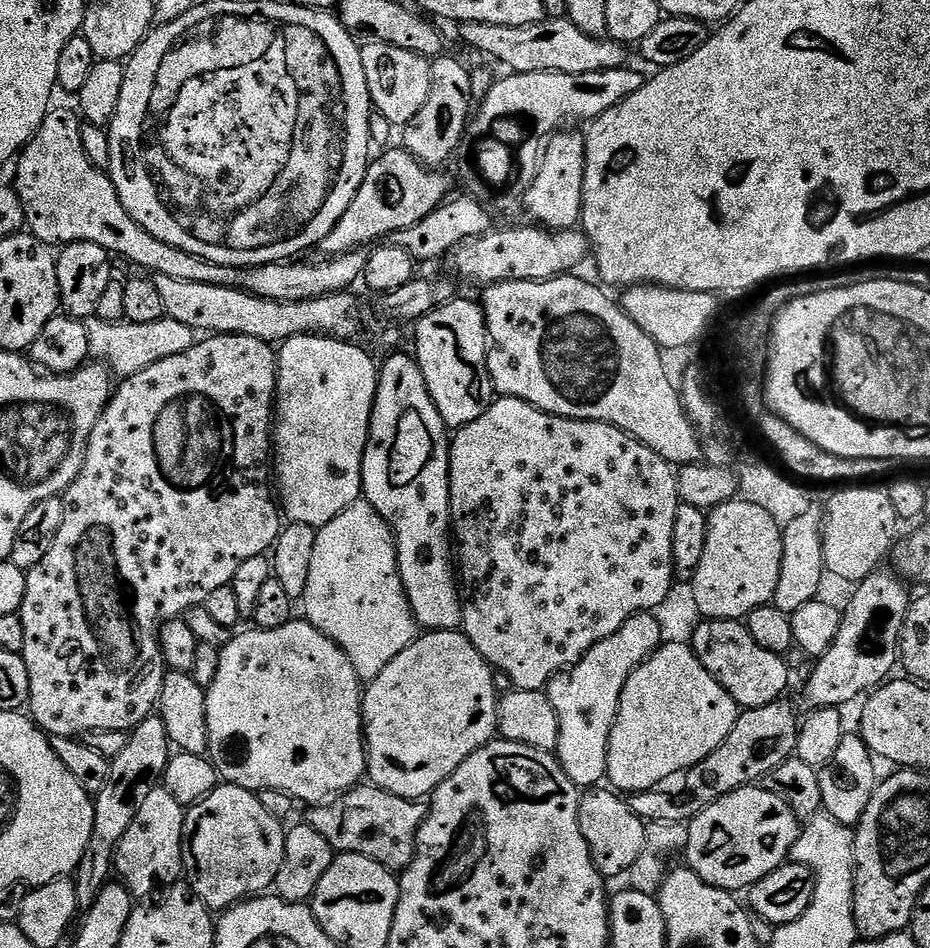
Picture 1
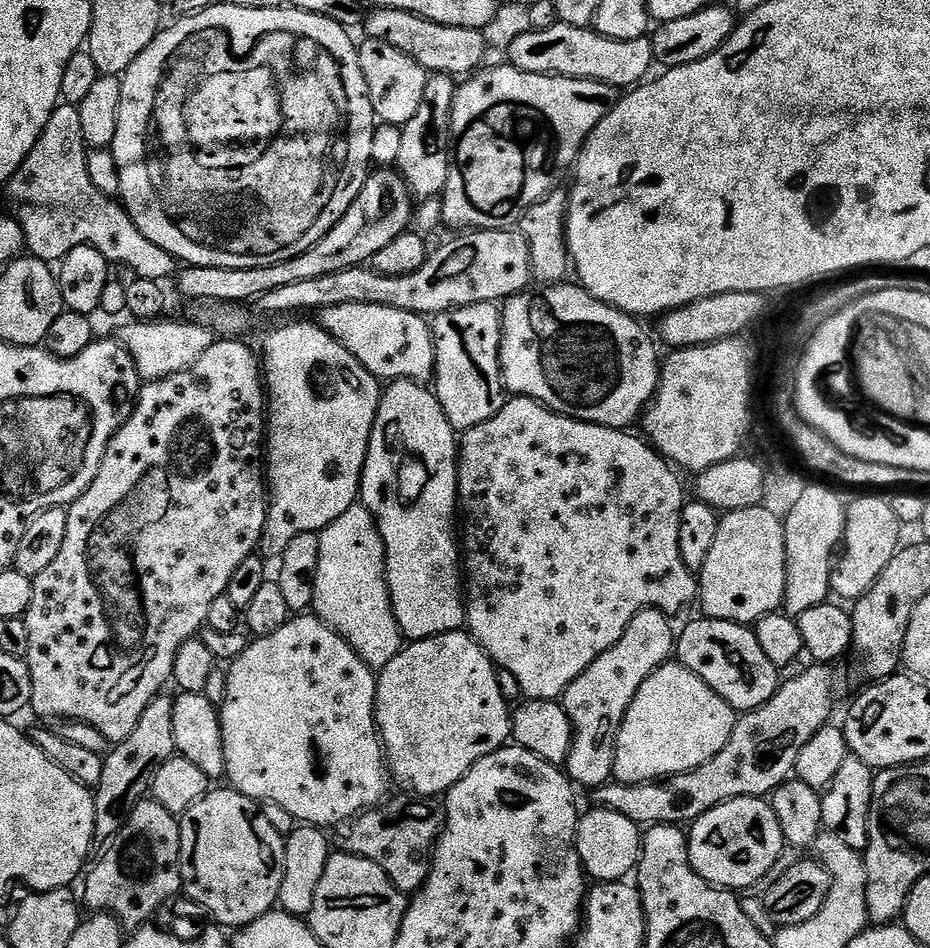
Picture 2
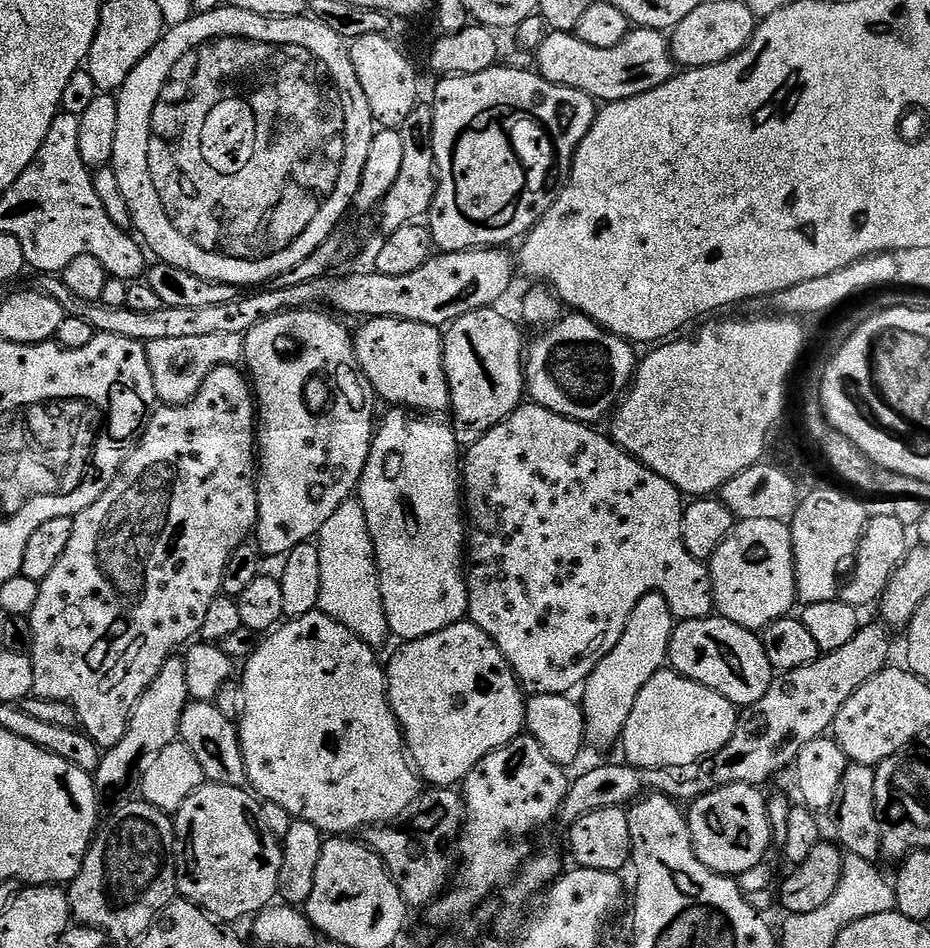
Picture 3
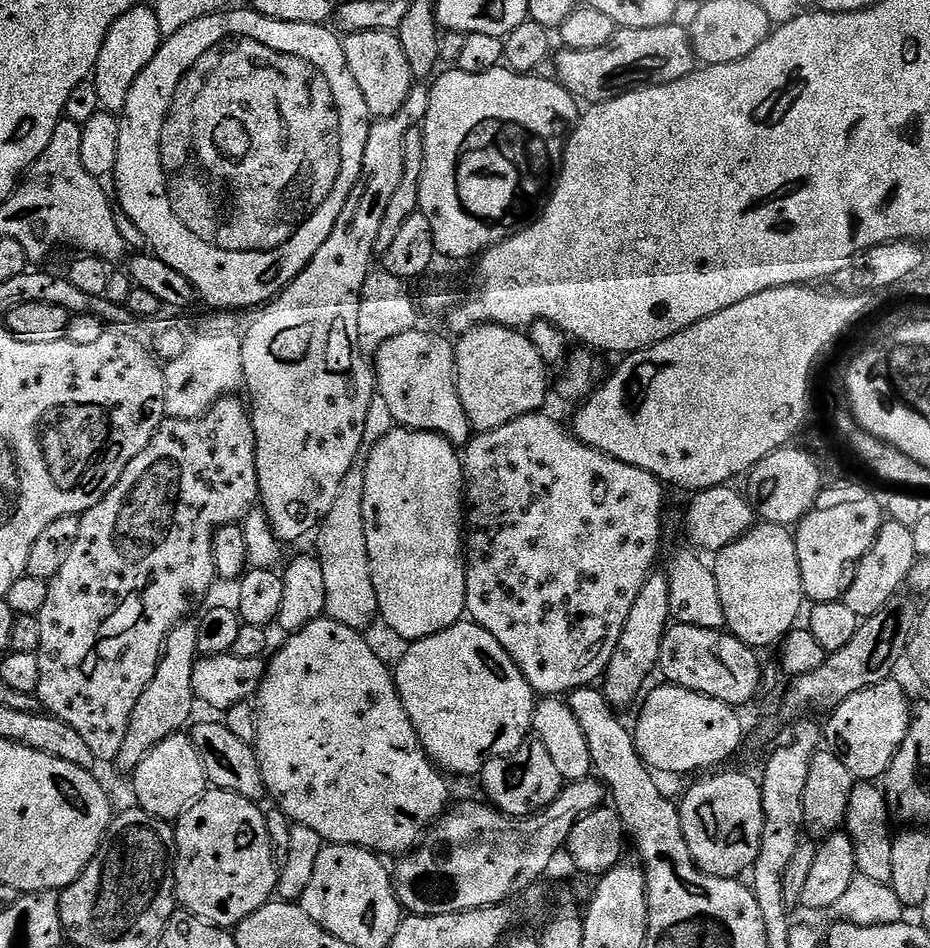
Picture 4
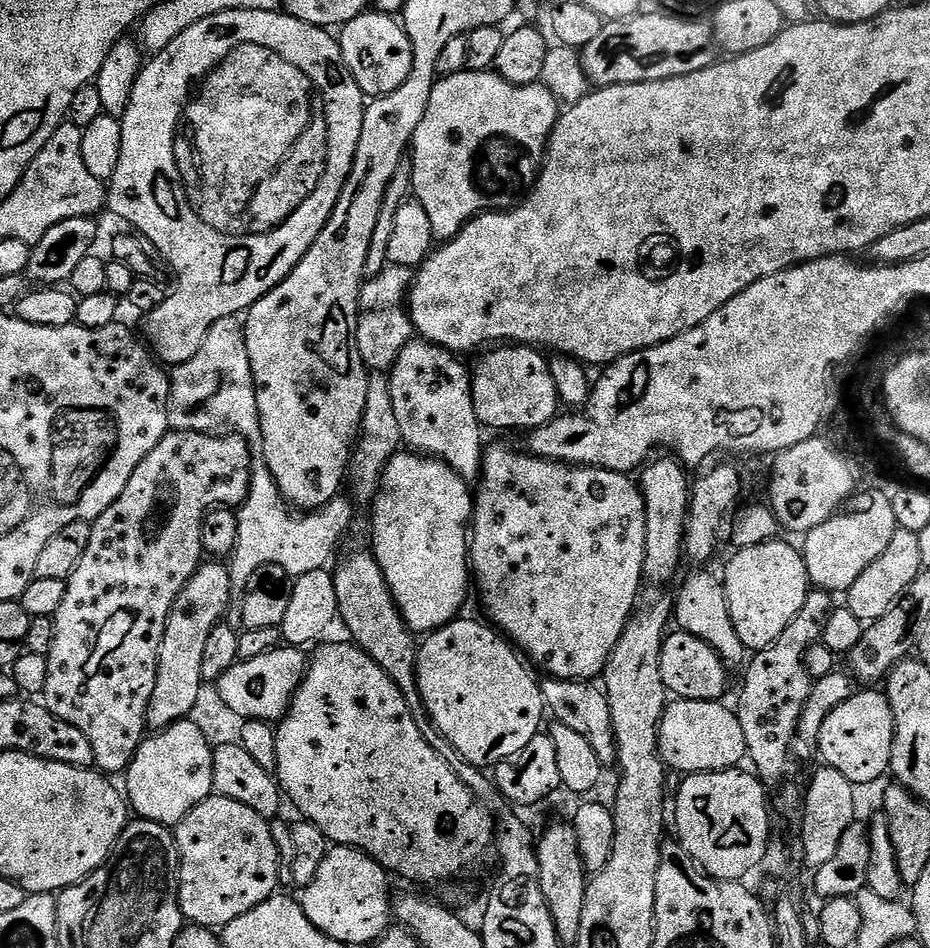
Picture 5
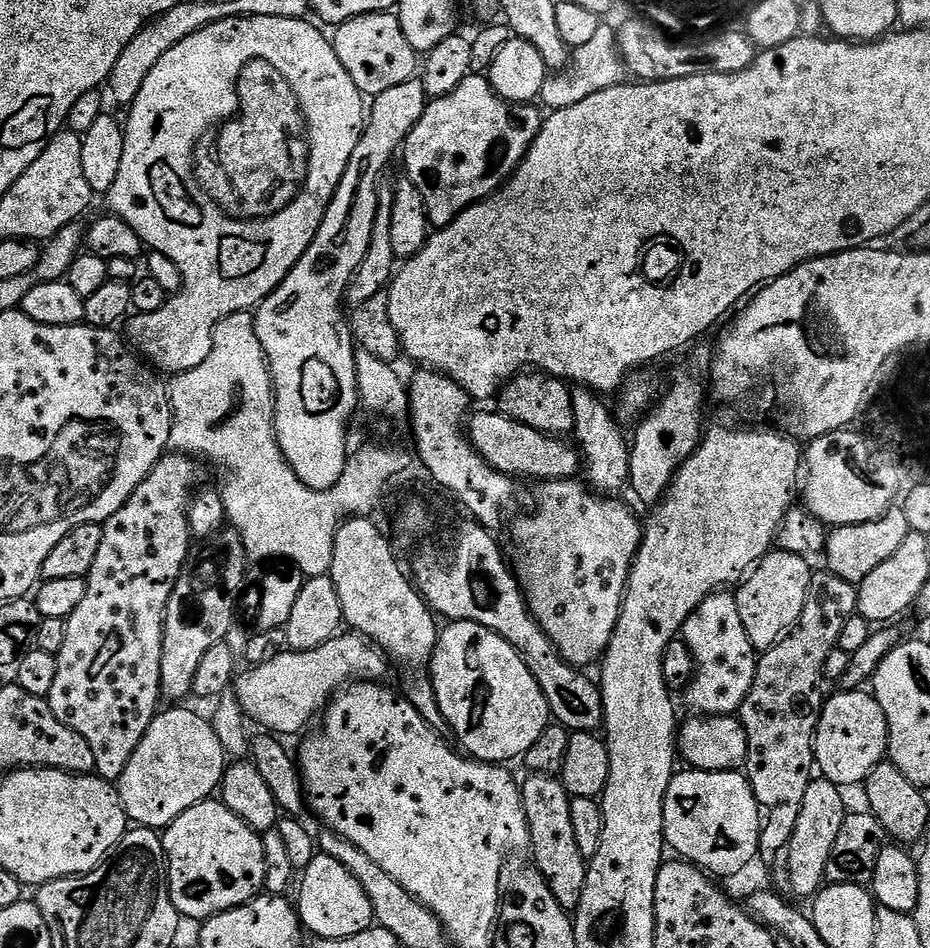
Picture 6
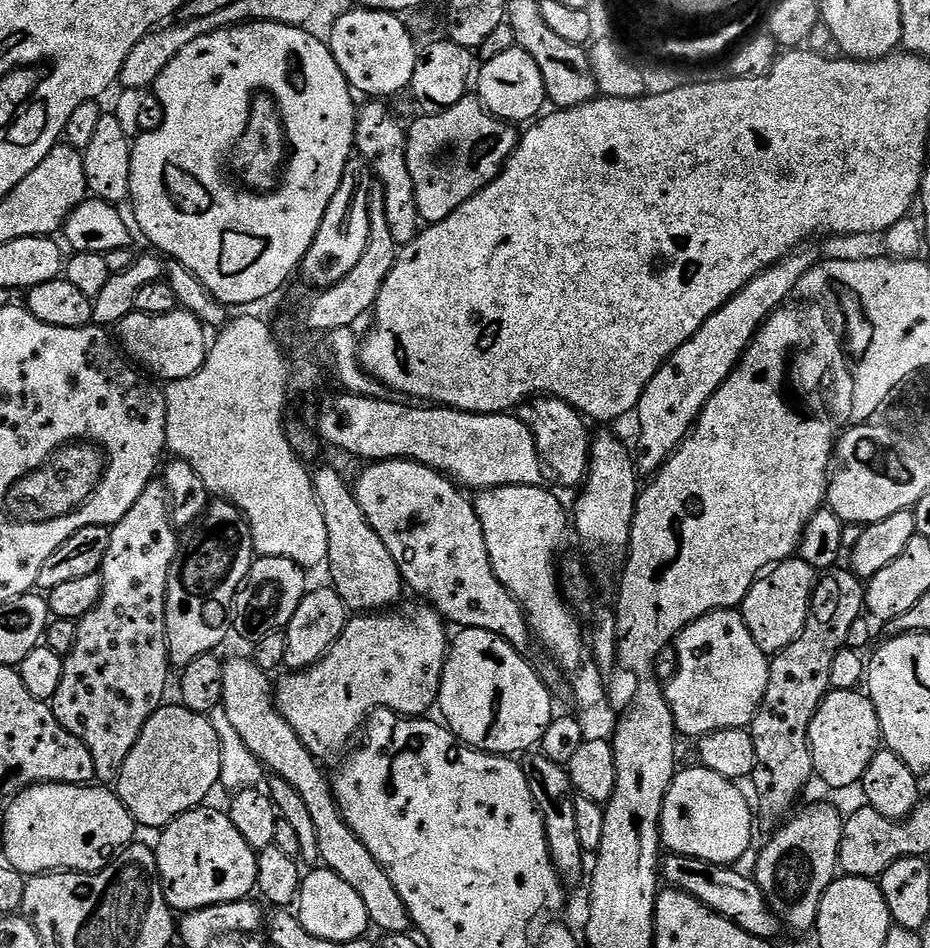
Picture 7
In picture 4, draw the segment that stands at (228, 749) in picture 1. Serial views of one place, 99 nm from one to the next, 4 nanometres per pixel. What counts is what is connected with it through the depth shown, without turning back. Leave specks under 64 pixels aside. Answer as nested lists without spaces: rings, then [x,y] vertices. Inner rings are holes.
[[[321,618],[310,622],[301,632],[291,633],[288,640],[276,652],[276,657],[266,664],[264,680],[258,693],[258,738],[254,751],[260,763],[260,773],[264,791],[292,819],[293,825],[310,826],[328,844],[353,844],[366,848],[381,857],[399,858],[419,847],[429,835],[430,829],[443,817],[448,804],[448,784],[443,780],[441,769],[428,758],[428,753],[420,745],[418,734],[402,706],[400,692],[396,689],[396,677],[391,667],[384,665],[384,660],[364,641],[363,631],[342,626],[342,622]]]

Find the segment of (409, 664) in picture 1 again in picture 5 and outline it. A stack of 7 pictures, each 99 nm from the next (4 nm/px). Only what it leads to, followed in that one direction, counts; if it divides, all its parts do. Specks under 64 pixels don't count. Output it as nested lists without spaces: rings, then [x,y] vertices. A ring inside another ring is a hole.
[[[457,618],[423,637],[416,653],[416,685],[428,716],[434,726],[450,738],[450,746],[454,746],[454,750],[474,766],[488,770],[518,754],[535,736],[541,735],[540,723],[544,716],[546,720],[544,695],[540,689],[541,681],[528,673],[529,665],[495,627],[464,619]]]

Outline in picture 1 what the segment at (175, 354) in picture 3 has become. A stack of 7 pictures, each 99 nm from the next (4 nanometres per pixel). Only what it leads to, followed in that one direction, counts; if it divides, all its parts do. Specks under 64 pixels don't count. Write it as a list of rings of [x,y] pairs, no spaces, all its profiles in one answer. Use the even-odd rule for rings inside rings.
[[[94,315],[89,316],[84,321],[84,325],[89,353],[99,363],[105,365],[116,378],[127,378],[138,374],[146,370],[146,366],[154,366],[154,362],[162,362],[162,358],[182,354],[194,343],[194,333],[190,326],[182,326],[182,322],[167,318],[158,322],[129,324],[119,320],[104,320]]]

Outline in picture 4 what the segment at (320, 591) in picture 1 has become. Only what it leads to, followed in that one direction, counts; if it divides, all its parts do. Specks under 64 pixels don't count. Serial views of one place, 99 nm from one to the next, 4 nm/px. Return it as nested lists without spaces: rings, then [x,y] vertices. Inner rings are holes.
[[[363,467],[351,468],[346,478],[342,478],[342,486],[338,490],[338,498],[334,498],[334,506],[330,506],[330,514],[326,514],[318,529],[318,559],[322,566],[322,575],[326,577],[324,611],[327,619],[337,620],[342,622],[342,626],[357,630],[368,630],[372,623],[377,623],[380,615],[378,594],[374,594],[370,558],[366,550],[366,526],[362,518],[362,498],[365,490]]]

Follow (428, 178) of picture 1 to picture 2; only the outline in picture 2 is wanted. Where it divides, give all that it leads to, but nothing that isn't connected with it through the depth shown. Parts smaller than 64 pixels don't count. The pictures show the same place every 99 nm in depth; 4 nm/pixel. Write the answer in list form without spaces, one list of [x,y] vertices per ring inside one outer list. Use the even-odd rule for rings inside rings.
[[[376,170],[369,175],[358,198],[354,198],[354,206],[350,206],[350,210],[342,214],[340,221],[313,248],[304,249],[301,256],[257,268],[184,266],[179,269],[174,283],[182,295],[194,302],[214,300],[219,304],[244,306],[249,303],[247,300],[259,301],[260,297],[270,294],[270,290],[278,290],[278,286],[290,286],[294,282],[306,282],[306,278],[322,278],[326,274],[367,265],[374,254],[382,250],[382,246],[387,246],[389,242],[394,242],[394,238],[409,231],[412,204],[414,205],[414,197],[399,171]]]

